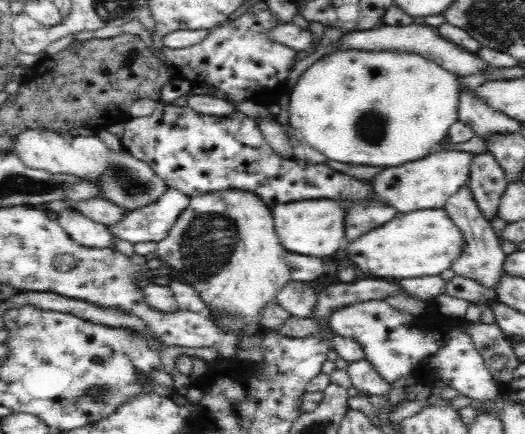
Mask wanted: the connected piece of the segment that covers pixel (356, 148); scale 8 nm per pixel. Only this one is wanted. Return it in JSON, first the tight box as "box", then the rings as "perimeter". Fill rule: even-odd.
{"box":[289,50,461,166],"perimeter":[[[343,50],[328,54],[309,66],[300,76],[295,87],[289,93],[289,121],[290,126],[300,133],[300,137],[305,140],[311,148],[323,152],[327,158],[337,160],[337,162],[349,162],[349,164],[369,164],[369,166],[401,166],[407,162],[421,160],[429,154],[441,150],[440,143],[449,128],[458,122],[458,107],[460,106],[461,84],[457,75],[445,70],[437,65],[432,59],[425,58],[424,55],[408,51],[367,51],[367,50]]]}

